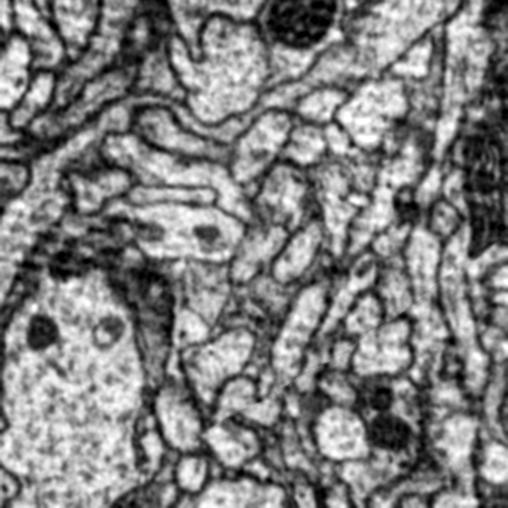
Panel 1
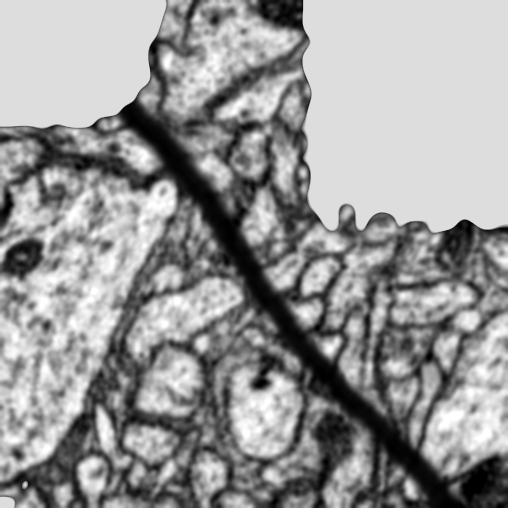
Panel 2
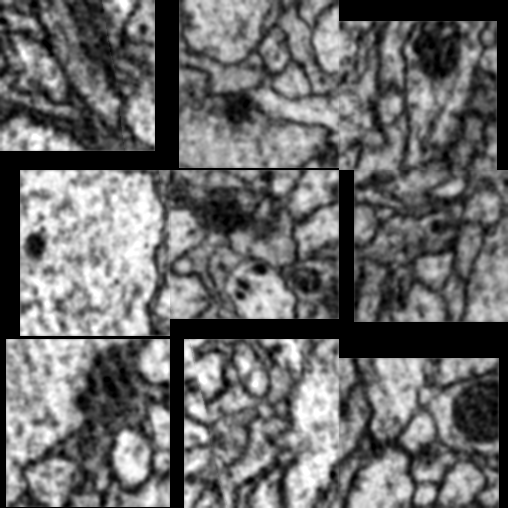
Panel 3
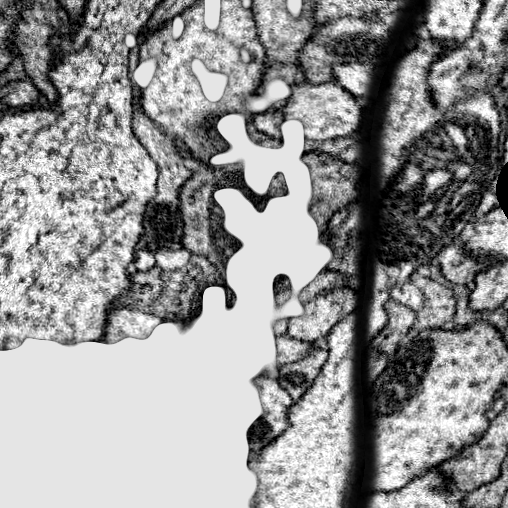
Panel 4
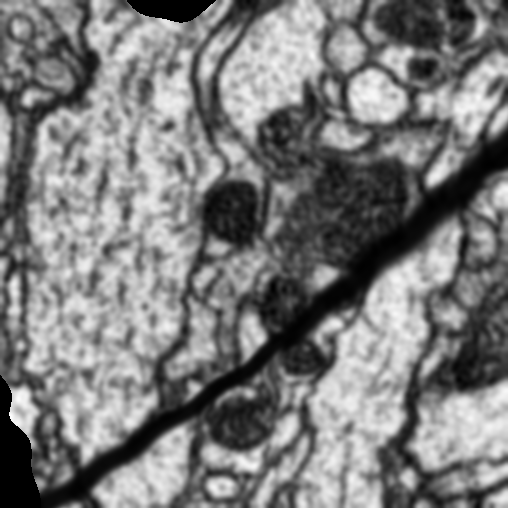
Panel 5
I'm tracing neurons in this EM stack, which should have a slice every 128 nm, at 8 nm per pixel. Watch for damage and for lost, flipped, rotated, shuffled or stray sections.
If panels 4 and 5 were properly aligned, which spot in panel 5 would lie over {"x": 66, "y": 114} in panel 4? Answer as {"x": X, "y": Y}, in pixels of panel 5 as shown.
{"x": 125, "y": 117}

